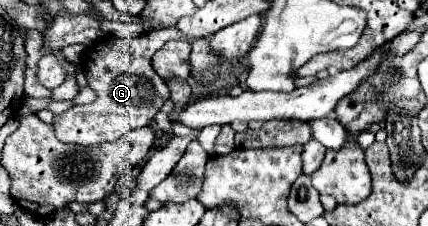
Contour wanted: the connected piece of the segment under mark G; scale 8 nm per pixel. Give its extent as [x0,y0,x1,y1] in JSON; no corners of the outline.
[54,27,186,147]

